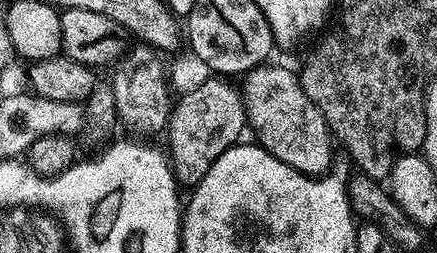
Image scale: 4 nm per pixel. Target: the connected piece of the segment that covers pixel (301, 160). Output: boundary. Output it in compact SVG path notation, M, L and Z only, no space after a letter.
M271 65L257 66L247 71L242 79L241 93L247 109L247 126L255 129L258 145L277 156L277 160L289 164L289 168L312 176L326 175L335 158L336 147L325 116L321 108L305 96L305 88L299 83L294 69L291 71L287 66Z

